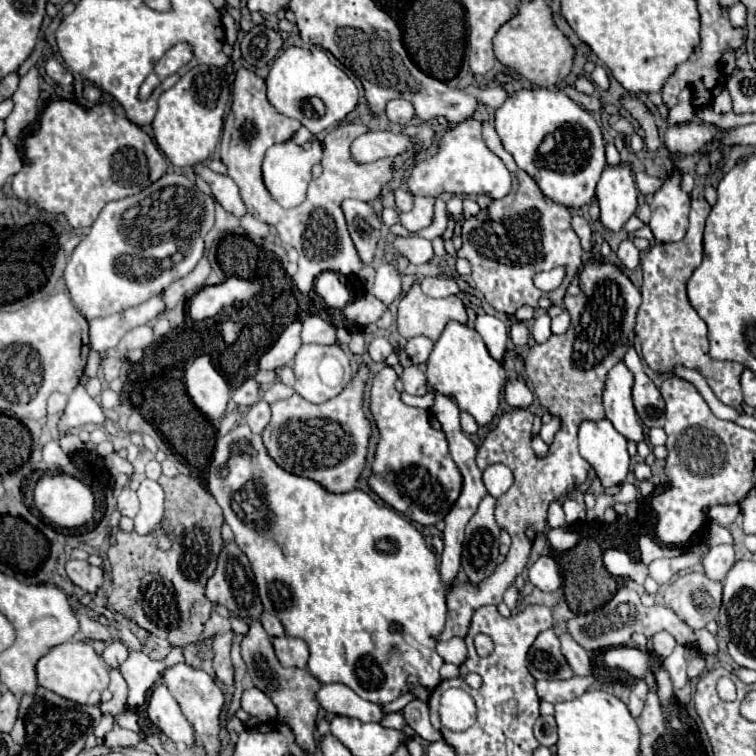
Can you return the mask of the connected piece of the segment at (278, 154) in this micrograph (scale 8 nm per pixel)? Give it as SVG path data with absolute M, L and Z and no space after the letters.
M293 139L269 147L269 151L265 155L265 161L263 161L263 181L269 189L269 193L273 195L273 199L281 207L299 205L305 199L305 191L307 191L307 185L311 181L311 167L319 161L321 161L321 143L319 141L309 151L305 151Z

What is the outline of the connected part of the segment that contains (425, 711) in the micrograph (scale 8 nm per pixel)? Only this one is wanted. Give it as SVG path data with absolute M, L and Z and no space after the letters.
M413 699L411 703L405 705L403 715L405 715L405 719L407 719L407 725L413 727L415 733L417 733L421 739L425 739L425 741L429 741L429 743L441 739L441 733L439 733L437 729L433 729L433 725L429 723L429 707L427 707L425 701Z

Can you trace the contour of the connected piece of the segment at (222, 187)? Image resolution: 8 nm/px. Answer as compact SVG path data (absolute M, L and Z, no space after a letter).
M197 163L193 165L193 171L195 175L199 175L201 179L205 179L215 195L215 199L227 209L231 211L233 215L241 217L243 213L247 213L243 201L241 201L241 195L239 195L239 189L237 185L233 183L233 179L229 179L229 175L219 175L215 171L211 171L207 167L207 163Z

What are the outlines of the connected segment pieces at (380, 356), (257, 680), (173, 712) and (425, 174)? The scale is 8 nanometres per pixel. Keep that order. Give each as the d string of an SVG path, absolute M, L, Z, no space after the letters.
M373 337L367 347L367 353L371 355L373 361L385 361L393 353L393 347L385 337Z
M253 621L249 627L249 633L243 637L241 655L247 663L247 673L253 681L253 685L271 697L271 701L279 709L279 719L285 721L293 729L297 743L307 753L311 753L315 749L313 731L315 731L315 719L317 719L317 709L319 709L317 691L321 689L321 683L307 669L285 669L277 661L273 645L271 645L271 637L267 635L267 631L261 627L259 621Z
M159 685L151 691L147 713L151 723L155 723L173 743L183 743L187 747L195 745L193 727L183 717L179 703L173 699L165 685Z
M465 119L451 127L445 137L441 139L441 147L435 157L415 165L409 189L413 195L431 195L437 197L439 193L465 193L465 195L479 195L485 193L491 199L503 199L511 191L511 175L505 163L489 147L485 147L481 135L481 123L475 119Z

